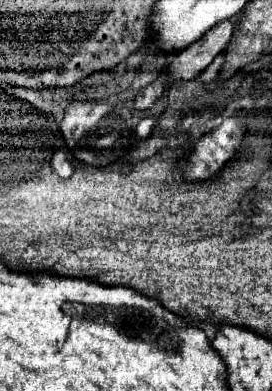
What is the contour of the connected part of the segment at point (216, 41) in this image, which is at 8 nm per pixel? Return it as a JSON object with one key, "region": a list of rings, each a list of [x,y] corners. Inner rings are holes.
{"region":[[[221,21],[211,27],[199,41],[191,43],[187,49],[179,51],[175,59],[169,63],[169,75],[173,79],[195,79],[203,69],[211,65],[211,61],[221,53],[233,35],[233,21]]]}

